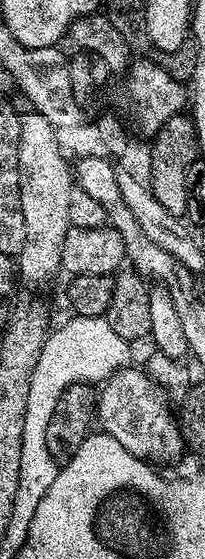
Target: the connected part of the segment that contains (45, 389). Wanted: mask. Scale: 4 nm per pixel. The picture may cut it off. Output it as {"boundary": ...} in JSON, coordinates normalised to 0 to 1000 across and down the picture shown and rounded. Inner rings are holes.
{"boundary":[[[356,564],[283,592],[234,594],[234,606],[190,633],[185,653],[151,674],[146,710],[132,712],[122,780],[132,782],[132,819],[122,821],[122,857],[102,862],[102,878],[195,882],[220,877],[229,860],[254,857],[288,830],[229,803],[229,753],[268,739],[268,717],[327,696],[341,685],[507,687],[595,657],[634,655],[634,615],[561,589],[541,589],[527,571],[468,564],[405,567]]]}

